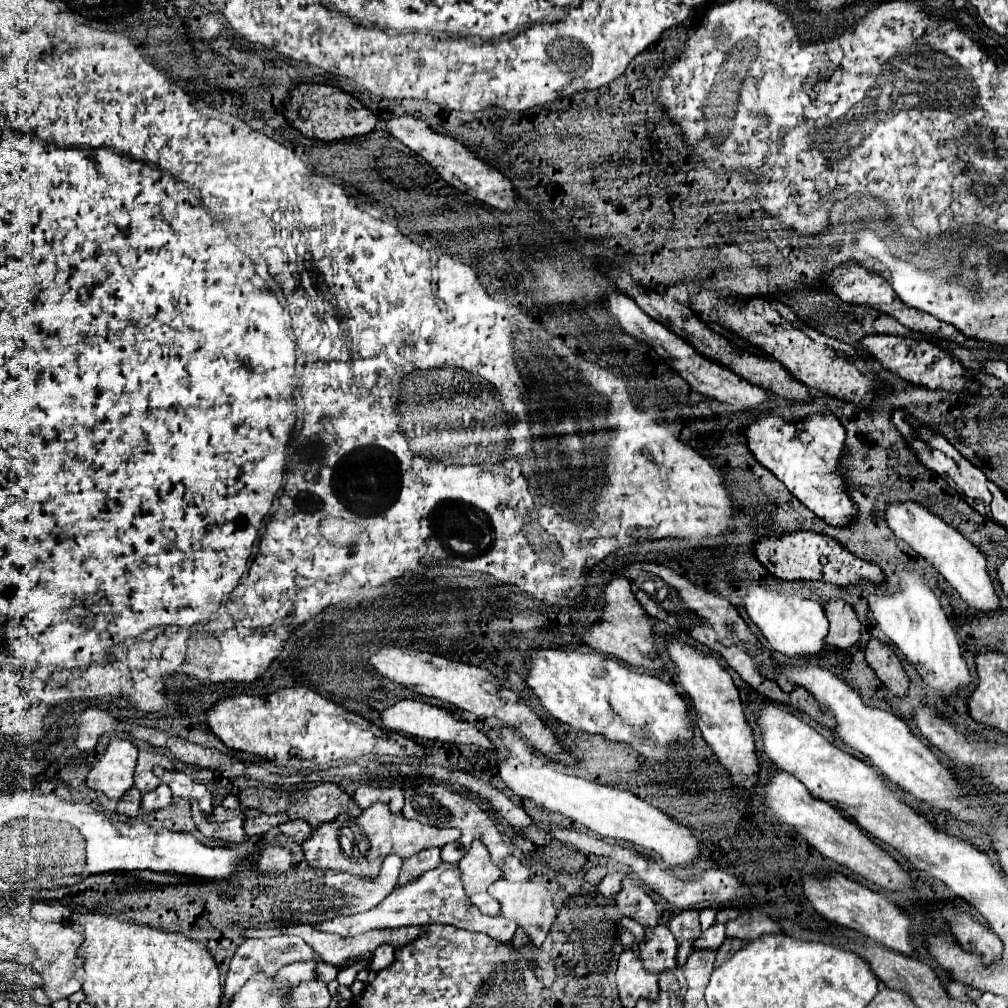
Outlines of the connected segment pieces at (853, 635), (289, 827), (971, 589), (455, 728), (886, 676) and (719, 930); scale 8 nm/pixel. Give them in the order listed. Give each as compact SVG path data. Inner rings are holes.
M827 600L823 608L829 620L829 634L825 636L825 644L835 648L849 648L857 644L861 638L861 624L853 606L845 600Z
M289 820L289 822L281 824L281 826L279 826L279 830L281 830L283 834L289 834L295 842L299 842L299 844L301 844L301 842L309 836L311 826L309 826L305 820Z
M913 500L895 502L895 504L889 502L883 512L883 518L887 526L893 530L893 534L899 540L907 542L927 562L931 562L943 574L943 578L961 594L965 602L969 602L973 608L983 610L983 612L991 612L999 608L997 596L993 592L993 584L985 568L983 554L969 540L965 540L955 528L951 528L941 518L931 514L923 504L913 502Z
M397 700L395 704L383 708L381 720L387 730L401 732L411 738L421 738L421 740L431 740L431 742L441 742L441 744L475 744L475 746L493 750L493 744L487 740L487 736L475 724L457 720L443 706L433 706L433 704L425 704L425 702L417 702L417 700Z
M869 640L865 652L867 652L867 662L875 670L879 680L887 688L891 688L897 696L903 696L909 686L909 678L893 648L881 640Z
M715 922L713 926L701 932L701 936L695 940L695 948L719 948L723 940L725 940L725 924Z

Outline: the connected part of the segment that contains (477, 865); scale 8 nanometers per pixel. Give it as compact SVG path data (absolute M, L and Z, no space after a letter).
M473 840L473 846L459 862L459 868L463 872L465 892L471 902L475 902L485 914L497 914L499 910L491 908L493 898L487 894L487 888L499 880L503 872L491 862L491 854L481 840Z

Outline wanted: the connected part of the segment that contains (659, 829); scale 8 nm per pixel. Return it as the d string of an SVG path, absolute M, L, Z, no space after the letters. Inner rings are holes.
M503 730L501 738L507 748L507 756L497 762L499 776L523 800L533 800L533 802L545 806L547 810L559 812L575 822L581 822L583 826L587 826L589 830L593 830L599 836L629 840L633 844L651 848L657 854L661 854L663 862L669 868L685 866L699 858L699 854L701 854L699 840L691 836L689 828L673 822L667 814L653 808L645 800L637 798L631 792L619 790L619 788L603 786L603 784L589 782L579 776L571 776L571 774L553 770L543 760L539 760L535 756L531 758L527 746L511 730Z

